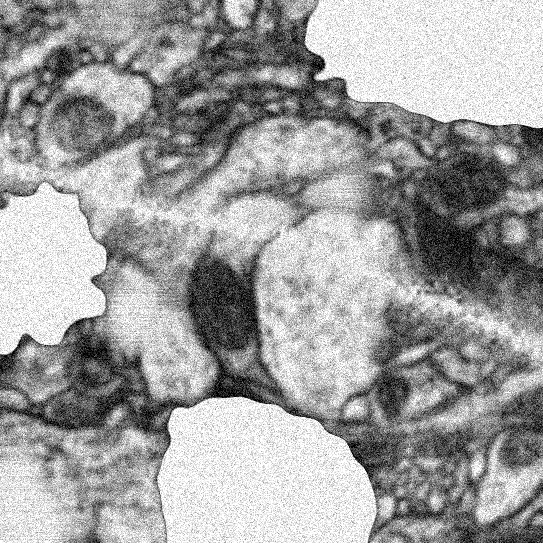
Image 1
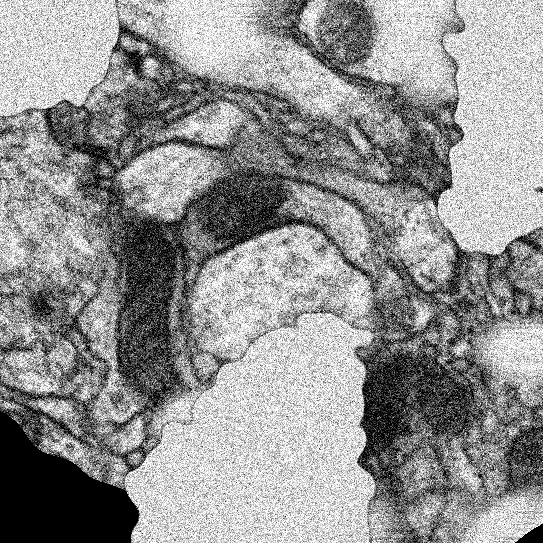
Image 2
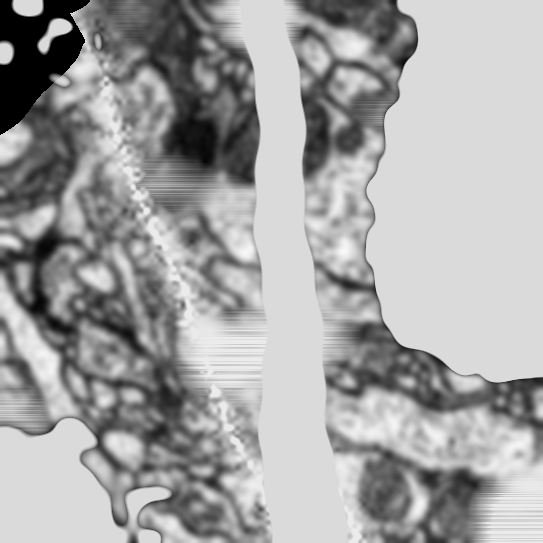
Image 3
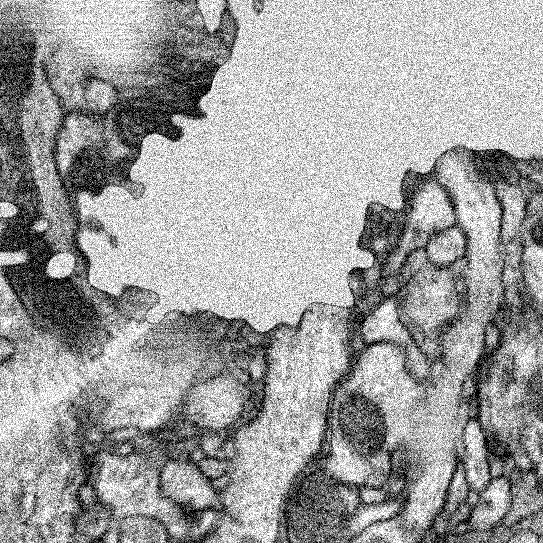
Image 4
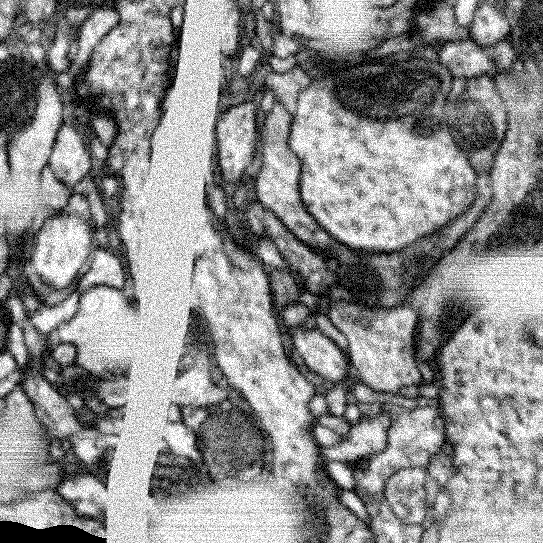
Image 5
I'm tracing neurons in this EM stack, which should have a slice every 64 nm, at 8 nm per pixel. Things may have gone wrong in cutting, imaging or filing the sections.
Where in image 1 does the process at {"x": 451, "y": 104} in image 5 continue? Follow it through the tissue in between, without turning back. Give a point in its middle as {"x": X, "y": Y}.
{"x": 414, "y": 392}

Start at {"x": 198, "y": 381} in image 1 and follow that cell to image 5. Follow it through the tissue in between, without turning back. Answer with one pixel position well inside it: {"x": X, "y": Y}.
{"x": 382, "y": 350}

